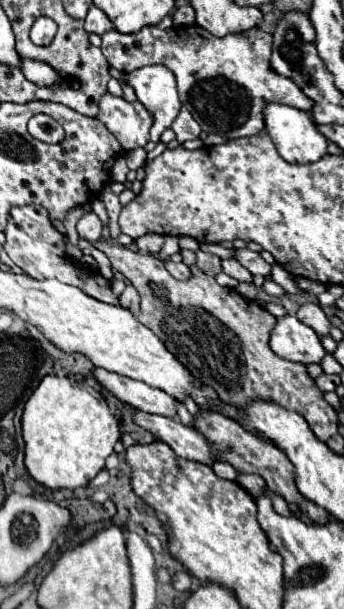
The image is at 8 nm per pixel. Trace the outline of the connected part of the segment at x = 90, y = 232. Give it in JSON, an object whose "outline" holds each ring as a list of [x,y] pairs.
{"outline":[[[87,213],[77,223],[77,231],[79,231],[79,237],[83,237],[83,239],[99,241],[101,239],[101,231],[103,231],[103,223],[95,213]]]}

